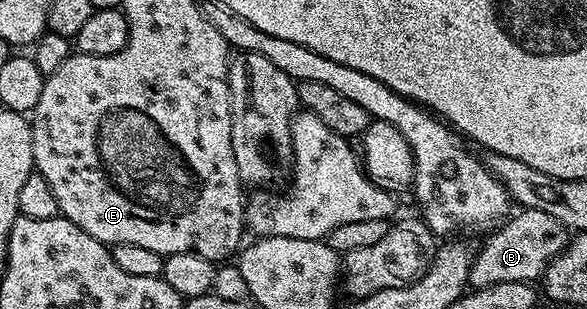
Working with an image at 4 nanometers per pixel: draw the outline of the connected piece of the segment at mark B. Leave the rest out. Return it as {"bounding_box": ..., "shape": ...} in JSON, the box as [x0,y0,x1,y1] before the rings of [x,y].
{"bounding_box":[469,209,569,290],"shape":[[[520,209],[515,214],[512,213],[498,228],[490,231],[486,235],[487,243],[480,250],[474,251],[471,267],[469,268],[469,283],[474,289],[480,290],[493,284],[505,284],[506,282],[530,282],[542,279],[545,268],[567,247],[569,241],[568,227],[563,226],[553,216],[546,212]]]}

